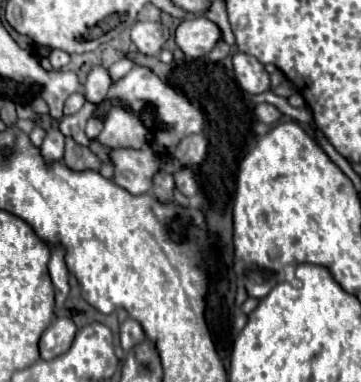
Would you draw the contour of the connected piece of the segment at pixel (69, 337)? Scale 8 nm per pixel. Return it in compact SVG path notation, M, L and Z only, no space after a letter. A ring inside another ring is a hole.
M57 317L41 335L41 341L39 341L41 359L55 359L57 355L65 353L71 347L75 331L77 327L71 319Z

